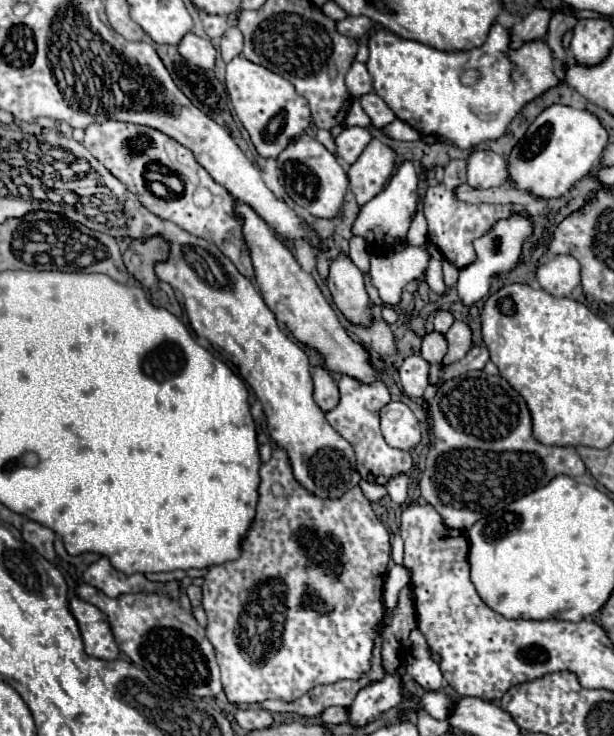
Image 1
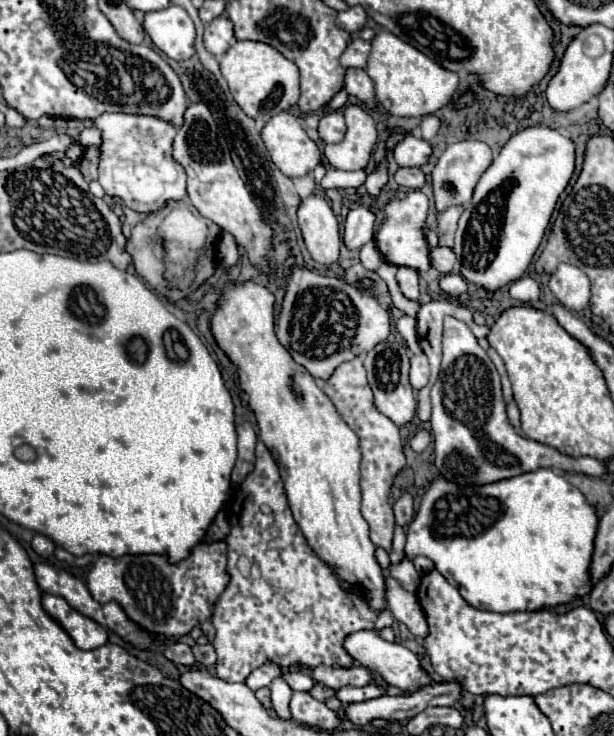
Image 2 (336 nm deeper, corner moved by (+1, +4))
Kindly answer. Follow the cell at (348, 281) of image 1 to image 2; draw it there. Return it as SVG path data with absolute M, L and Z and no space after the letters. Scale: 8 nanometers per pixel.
M320 195L302 199L298 209L298 225L312 259L326 267L334 265L340 257L342 237L328 201Z

